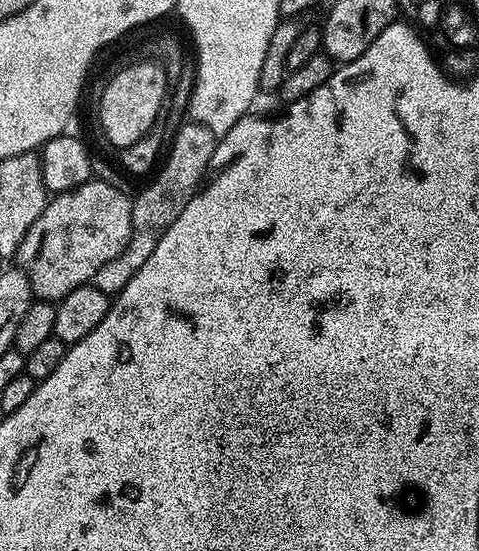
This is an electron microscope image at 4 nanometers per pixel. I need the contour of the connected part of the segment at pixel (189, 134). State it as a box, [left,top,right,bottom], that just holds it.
[92,122,216,298]

